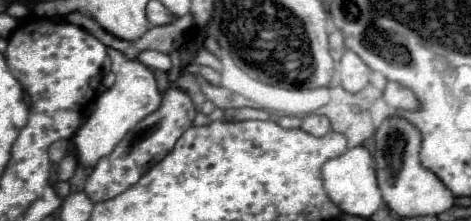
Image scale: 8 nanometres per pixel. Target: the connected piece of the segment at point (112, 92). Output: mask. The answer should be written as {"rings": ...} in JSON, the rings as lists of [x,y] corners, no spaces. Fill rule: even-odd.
{"rings":[[[108,48],[108,56],[112,60],[112,72],[116,74],[116,82],[102,96],[98,96],[94,112],[72,138],[72,154],[76,156],[80,166],[96,166],[96,162],[108,156],[126,136],[126,132],[132,130],[134,124],[138,124],[138,120],[154,112],[160,104],[160,90],[156,86],[156,80],[142,62],[128,60],[124,54],[112,48]]]}

